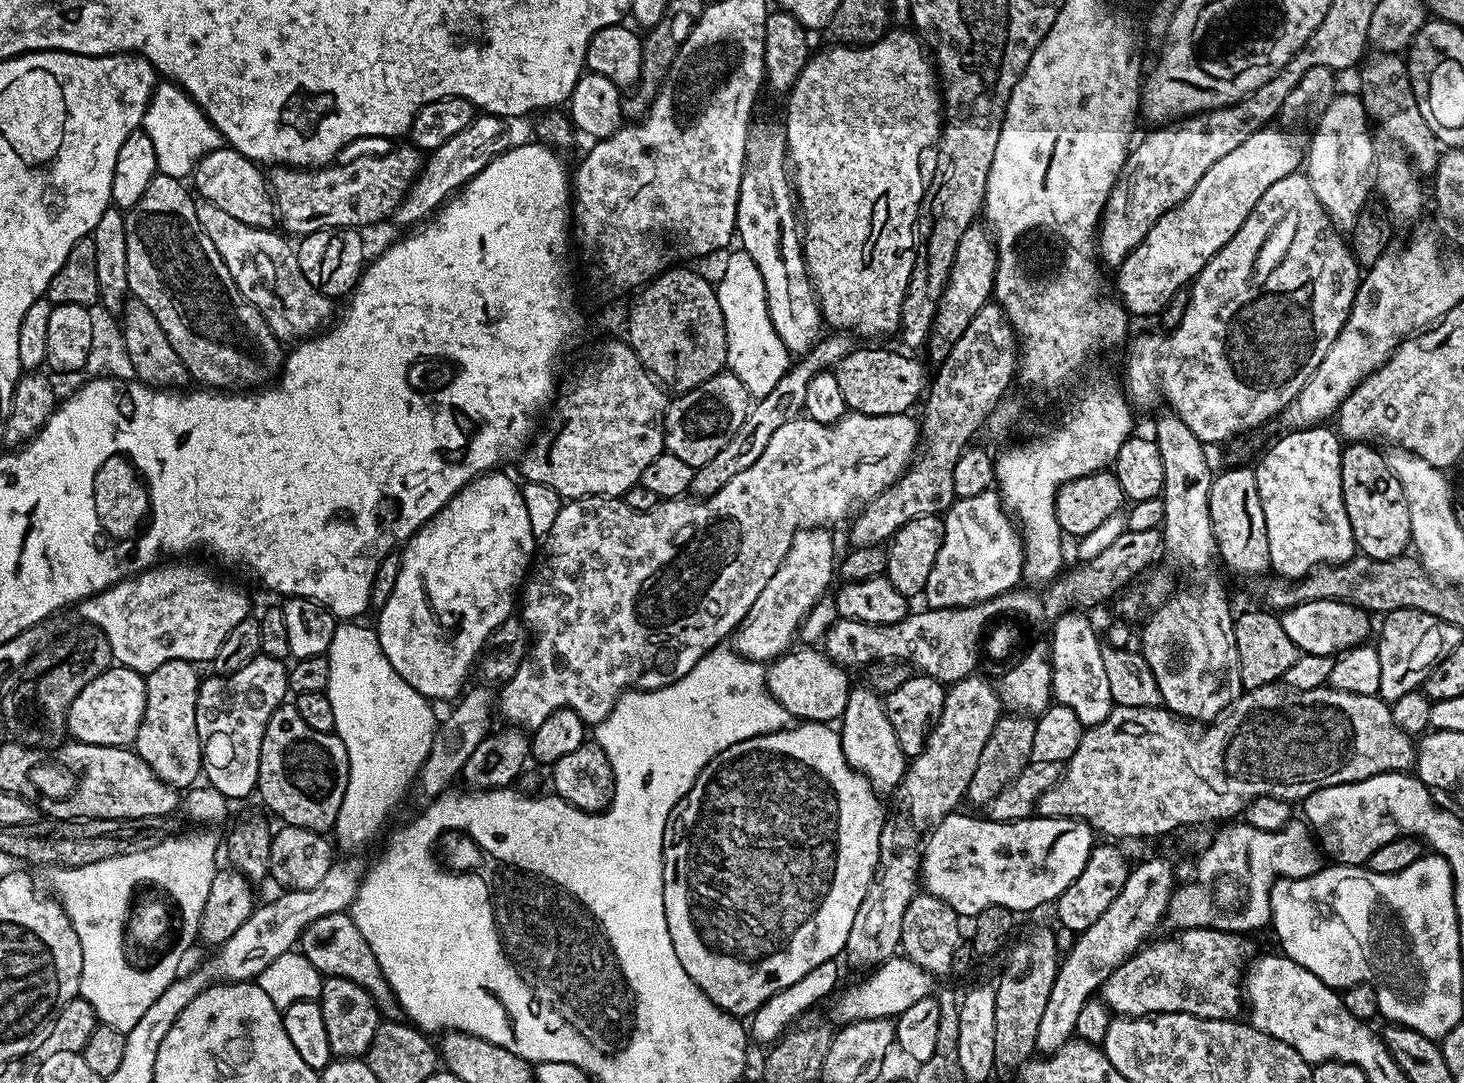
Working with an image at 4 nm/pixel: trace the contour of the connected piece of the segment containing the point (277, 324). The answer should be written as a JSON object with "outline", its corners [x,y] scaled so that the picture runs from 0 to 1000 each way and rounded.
{"outline":[[[141,187],[135,187],[134,197],[138,212],[141,212],[141,220],[143,220],[143,223],[146,223],[146,231],[152,235],[152,242],[154,242],[154,249],[157,249],[157,257],[160,257],[163,268],[165,268],[167,274],[178,287],[179,294],[182,294],[184,305],[192,315],[202,316],[212,311],[227,295],[227,274],[220,272],[217,266],[212,264],[212,260],[209,260],[209,253],[206,253],[206,246],[204,246],[202,229],[197,226],[191,213],[168,209],[168,205],[163,205],[163,201],[154,198],[154,194],[149,194],[149,190]]]}

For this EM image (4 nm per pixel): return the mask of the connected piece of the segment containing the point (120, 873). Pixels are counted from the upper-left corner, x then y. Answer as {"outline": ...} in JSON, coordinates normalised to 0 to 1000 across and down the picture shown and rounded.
{"outline":[[[137,768],[126,772],[119,770],[105,780],[97,781],[57,801],[32,802],[33,823],[46,843],[51,862],[53,862],[56,873],[54,922],[64,929],[68,945],[78,947],[78,951],[85,955],[92,951],[97,936],[108,925],[111,917],[120,906],[124,894],[119,883],[115,883],[112,892],[109,888],[98,890],[89,886],[87,849],[90,843],[93,817],[103,819],[108,816],[109,825],[116,825],[120,847],[126,851],[123,875],[130,876],[133,870],[135,871],[141,828],[143,825],[144,815],[148,813],[148,804],[146,777]]]}

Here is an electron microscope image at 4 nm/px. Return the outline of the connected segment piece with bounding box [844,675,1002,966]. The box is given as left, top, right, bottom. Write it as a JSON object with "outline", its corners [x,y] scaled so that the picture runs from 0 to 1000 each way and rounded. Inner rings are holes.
{"outline":[[[664,623],[652,629],[645,640],[645,655],[638,670],[634,687],[620,706],[617,718],[613,725],[615,736],[612,751],[605,756],[601,767],[601,792],[596,817],[593,819],[583,855],[577,871],[577,879],[582,890],[603,890],[613,882],[615,874],[616,848],[619,837],[627,824],[628,791],[633,773],[640,761],[656,745],[661,734],[663,718],[668,707],[668,699],[673,690],[673,681],[679,674],[684,660],[684,644],[679,635],[677,639],[664,639]],[[650,698],[650,702],[648,702]]]}

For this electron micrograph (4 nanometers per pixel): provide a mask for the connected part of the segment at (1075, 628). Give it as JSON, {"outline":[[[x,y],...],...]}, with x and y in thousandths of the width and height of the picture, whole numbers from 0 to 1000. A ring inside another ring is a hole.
{"outline":[[[730,563],[719,575],[717,605],[719,612],[719,640],[721,647],[734,656],[741,671],[746,671],[753,668],[758,661],[761,651],[753,614],[753,593],[752,590],[750,591],[742,569],[744,568],[740,564]]]}

